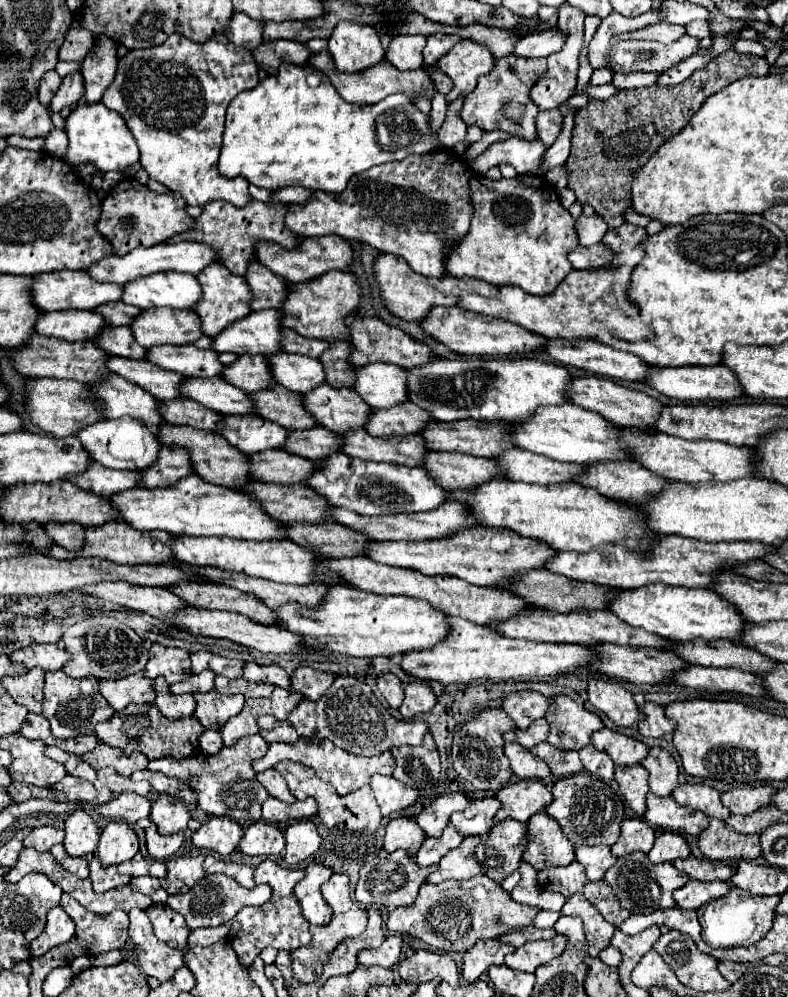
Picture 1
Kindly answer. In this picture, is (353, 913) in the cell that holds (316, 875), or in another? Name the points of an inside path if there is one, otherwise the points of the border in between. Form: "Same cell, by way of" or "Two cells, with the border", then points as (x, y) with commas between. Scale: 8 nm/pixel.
Two cells, with the border (310, 925), (327, 925), (331, 922), (333, 909), (323, 898), (321, 886), (334, 873)

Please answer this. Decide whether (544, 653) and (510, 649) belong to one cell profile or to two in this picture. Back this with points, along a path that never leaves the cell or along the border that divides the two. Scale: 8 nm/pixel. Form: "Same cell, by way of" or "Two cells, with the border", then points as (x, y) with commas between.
Same cell, by way of (526, 652)

